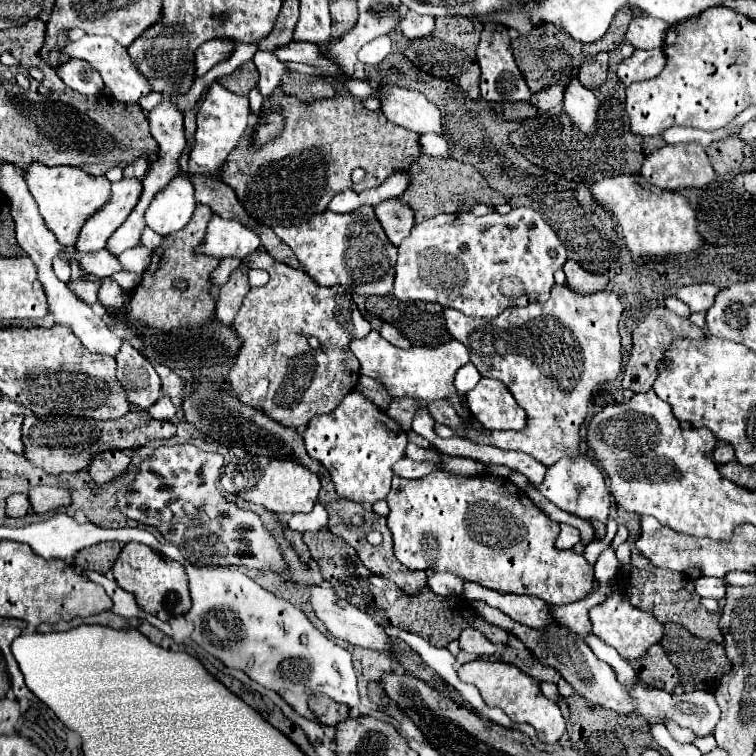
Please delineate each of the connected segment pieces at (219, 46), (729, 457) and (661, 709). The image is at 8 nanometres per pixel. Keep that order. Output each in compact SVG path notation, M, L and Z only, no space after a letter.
M207 41L195 49L195 77L203 77L213 65L223 61L223 53L227 53L227 45L223 41Z
M721 443L715 451L713 451L713 459L717 465L725 465L731 463L735 459L735 449L729 443Z
M471 601L471 603L479 603L477 605L477 615L481 615L487 623L503 627L507 631L511 631L513 635L517 635L533 653L535 657L543 663L549 665L553 669L557 669L563 679L567 683L573 685L573 689L589 699L591 703L597 703L605 709L611 709L615 713L637 713L641 717L645 717L649 723L665 723L667 719L673 719L675 723L679 723L681 727L689 727L691 731L695 731L699 737L711 733L715 729L717 723L717 701L713 697L713 693L707 691L691 691L691 693L667 693L663 689L655 689L655 687L647 687L641 681L637 681L629 691L625 685L619 683L615 671L611 665L607 665L605 661L597 659L595 653L589 649L589 645L583 641L583 637L575 631L571 631L565 625L549 625L545 629L533 629L527 625L521 625L517 621L513 621L511 617L507 617L505 613L501 613L499 609L487 605L485 601Z

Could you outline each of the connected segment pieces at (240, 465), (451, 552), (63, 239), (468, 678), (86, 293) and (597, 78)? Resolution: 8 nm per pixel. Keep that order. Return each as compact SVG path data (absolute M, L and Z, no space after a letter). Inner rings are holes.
M253 457L249 461L237 459L223 469L221 485L227 493L239 495L245 501L259 503L273 513L309 513L317 501L317 493L321 489L321 481L307 467L297 461L287 459L269 459L269 457Z
M433 471L425 477L419 479L405 479L395 475L393 477L393 487L387 495L387 503L389 503L389 515L387 515L387 525L393 533L393 543L395 543L395 557L409 569L433 569L433 571L453 571L459 577L467 579L467 581L477 581L487 589L497 589L497 591L509 591L509 593L519 593L519 595L535 595L545 599L551 605L567 605L571 601L579 601L583 597L589 595L591 587L593 587L593 567L585 561L582 554L573 553L572 549L559 550L553 543L557 537L557 529L559 523L551 521L539 507L533 505L533 501L527 497L527 493L523 493L521 489L515 489L515 485L511 485L511 481L503 479L503 477L493 477L493 475L481 475L481 477L473 477L473 479L463 479L459 475L449 475L449 473L439 473Z
M31 163L23 171L23 177L39 207L45 227L51 229L55 233L57 241L65 247L77 245L77 237L83 227L83 221L87 221L87 217L91 217L91 213L95 213L95 209L99 209L99 205L103 205L107 201L109 185L111 185L107 177L93 177L93 175L85 173L83 169L69 167L69 165L47 167L43 163ZM97 189L99 189L99 193L97 193Z
M475 659L459 667L459 679L465 683L473 683L479 691L483 701L489 707L501 707L511 721L515 723L529 723L535 727L539 741L543 743L555 743L565 733L565 719L557 707L555 701L541 695L539 683L525 675L517 665L505 663L505 661L487 661L487 659Z
M79 281L79 283L69 283L71 289L75 289L75 293L79 293L79 297L83 297L83 301L87 301L89 305L97 301L97 291L99 291L99 281Z
M599 53L593 57L593 61L585 61L583 67L579 69L579 81L587 89L599 89L601 83L605 81L607 73L607 53Z

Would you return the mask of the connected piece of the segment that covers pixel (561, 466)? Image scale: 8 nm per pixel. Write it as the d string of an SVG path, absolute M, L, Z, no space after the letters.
M591 453L587 455L579 455L577 459L561 459L555 465L551 465L545 473L545 479L541 485L535 487L537 493L541 493L545 499L549 499L551 503L555 503L559 509L575 513L583 519L589 521L599 521L599 523L607 523L609 519L609 505L611 505L611 495L609 489L605 485L603 473L597 467L597 463L593 461Z

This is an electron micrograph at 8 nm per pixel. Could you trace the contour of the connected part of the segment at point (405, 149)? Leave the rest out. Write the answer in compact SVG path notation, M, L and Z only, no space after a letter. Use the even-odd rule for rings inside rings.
M277 91L271 95L271 105L269 107L281 107L285 113L285 133L277 137L277 141L271 141L263 145L259 151L249 151L249 137L251 137L251 127L247 129L243 141L231 151L231 157L227 159L223 167L221 181L231 185L239 197L239 201L245 205L247 213L255 217L255 221L275 227L275 225L299 225L309 221L313 215L319 215L327 209L329 201L343 193L345 189L355 189L357 193L365 189L379 187L391 173L409 169L421 155L421 143L419 135L411 133L407 129L401 129L399 125L391 123L383 113L373 113L363 107L361 101L353 97L343 97L337 95L335 99L323 99L317 103L301 103L299 99L279 93ZM353 169L365 169L367 179L363 183L353 183L351 173Z

